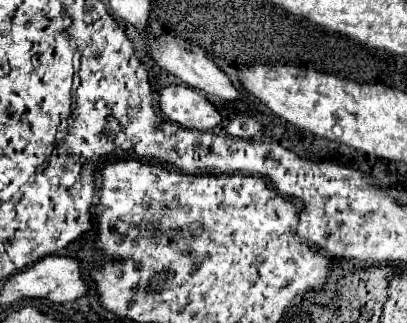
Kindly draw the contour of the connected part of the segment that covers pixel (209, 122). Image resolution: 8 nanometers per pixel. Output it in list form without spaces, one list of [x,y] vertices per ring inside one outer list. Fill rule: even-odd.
[[[184,84],[162,88],[158,106],[170,120],[190,130],[210,130],[220,124],[220,114],[212,102]]]

